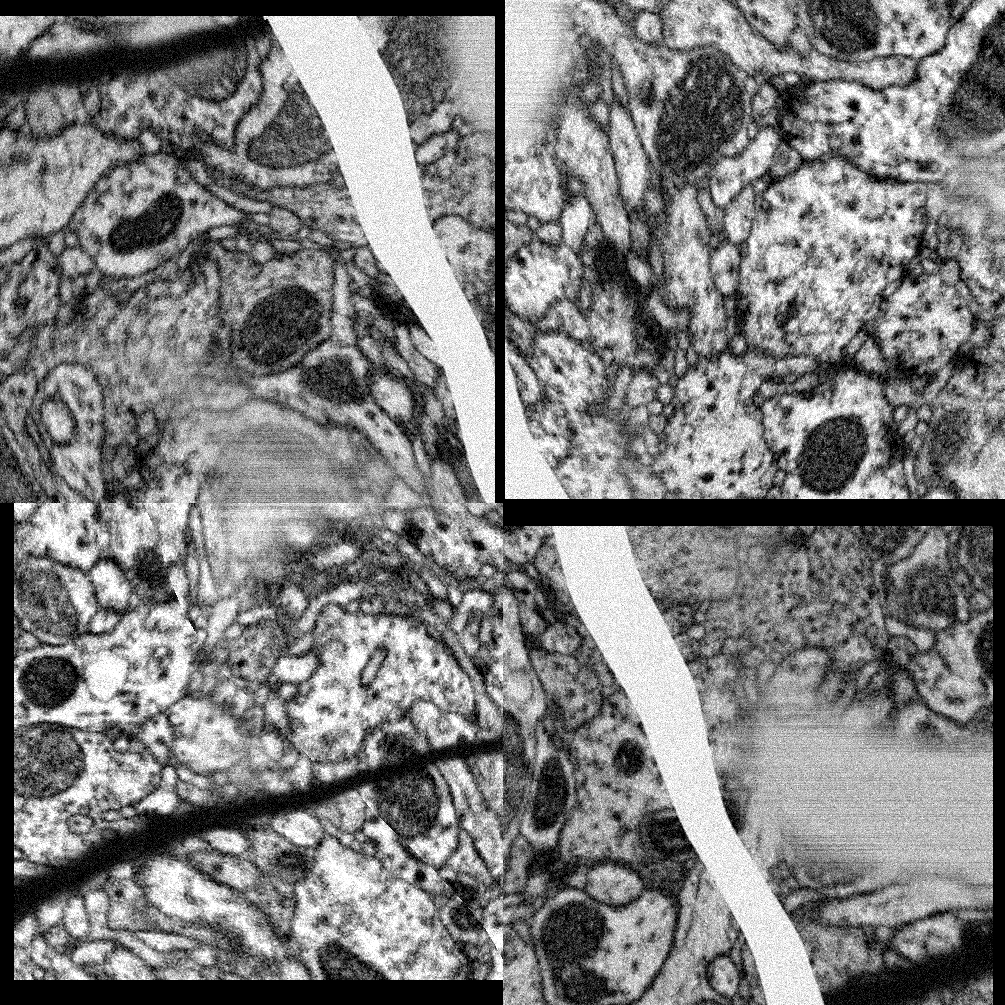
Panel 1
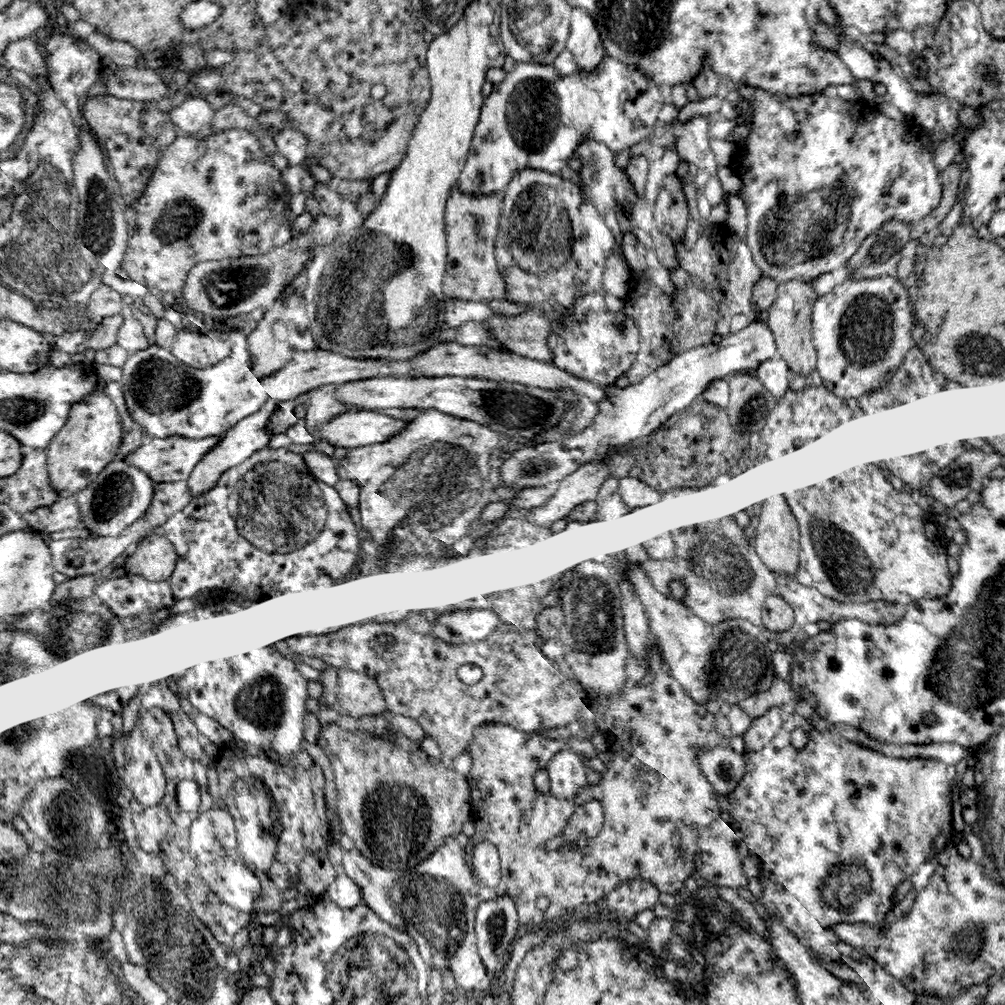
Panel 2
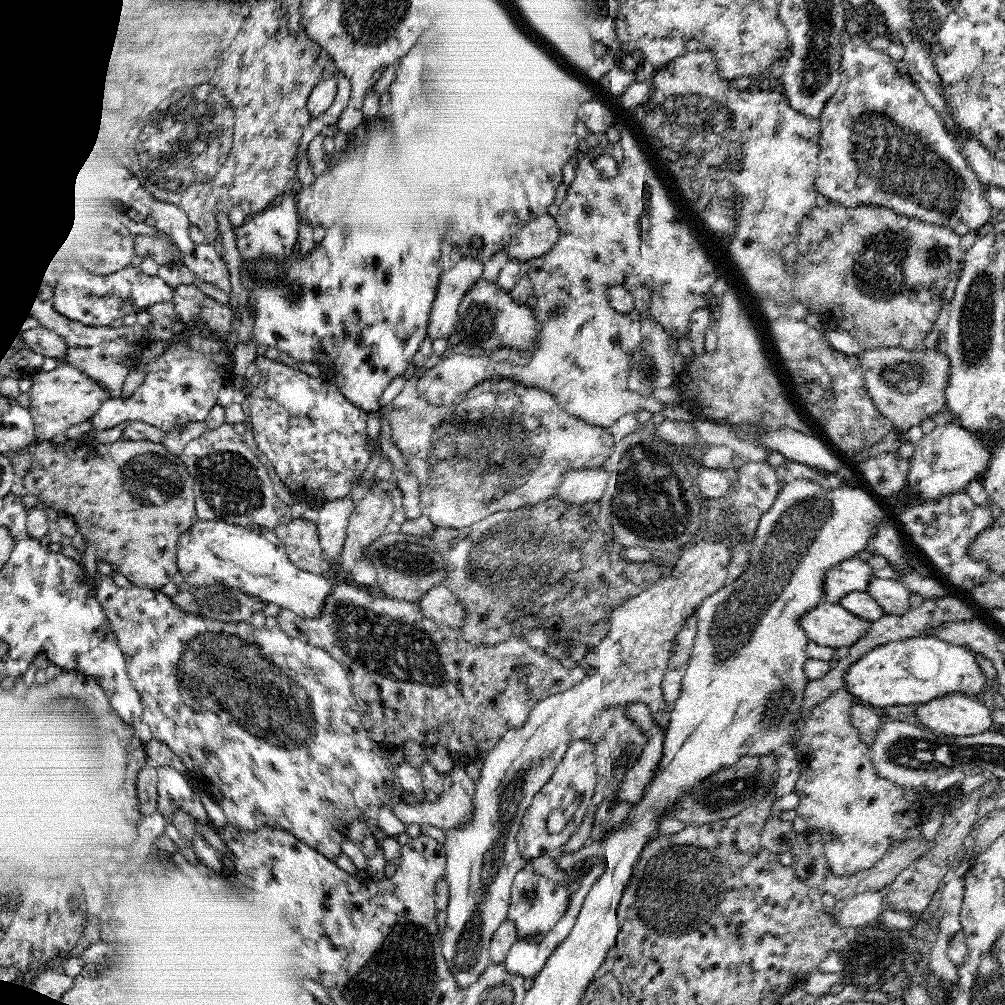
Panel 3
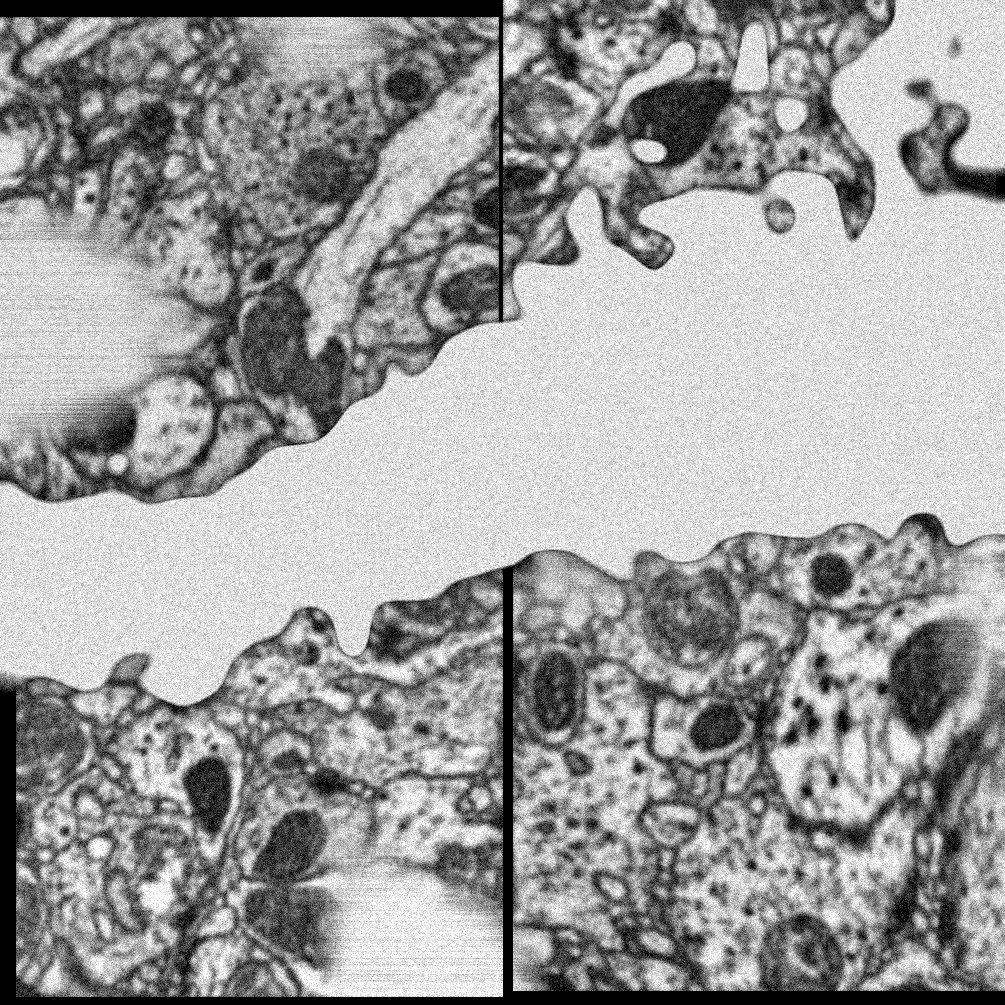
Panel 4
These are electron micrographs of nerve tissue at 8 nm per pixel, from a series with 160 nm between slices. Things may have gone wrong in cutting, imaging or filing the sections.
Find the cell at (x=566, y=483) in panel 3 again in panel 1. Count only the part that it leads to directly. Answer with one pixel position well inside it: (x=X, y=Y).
(x=129, y=970)

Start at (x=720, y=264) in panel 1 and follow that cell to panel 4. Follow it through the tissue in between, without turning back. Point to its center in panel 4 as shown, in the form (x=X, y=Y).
(x=670, y=823)

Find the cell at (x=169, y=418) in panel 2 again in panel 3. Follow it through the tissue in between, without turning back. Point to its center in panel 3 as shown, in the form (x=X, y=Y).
(x=912, y=670)

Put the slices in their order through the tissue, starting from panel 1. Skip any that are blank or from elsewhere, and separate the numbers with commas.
1, 2, 4, 3

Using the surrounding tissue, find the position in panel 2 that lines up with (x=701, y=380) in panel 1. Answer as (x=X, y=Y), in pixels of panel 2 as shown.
(x=724, y=899)

